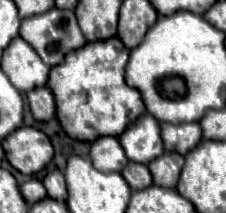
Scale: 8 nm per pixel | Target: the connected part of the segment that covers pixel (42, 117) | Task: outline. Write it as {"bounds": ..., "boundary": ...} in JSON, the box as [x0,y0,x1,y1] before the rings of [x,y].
{"bounds":[28,86,56,122],"boundary":[[[40,86],[30,90],[28,94],[28,104],[32,110],[32,116],[40,122],[46,122],[50,118],[54,118],[56,114],[56,106],[54,106],[54,94],[48,86]]]}

